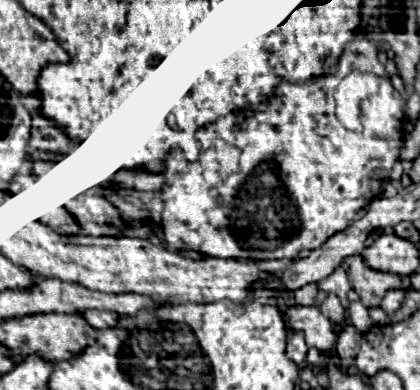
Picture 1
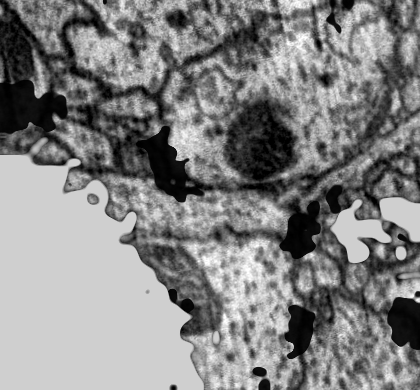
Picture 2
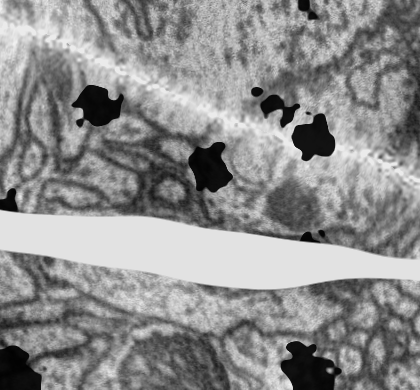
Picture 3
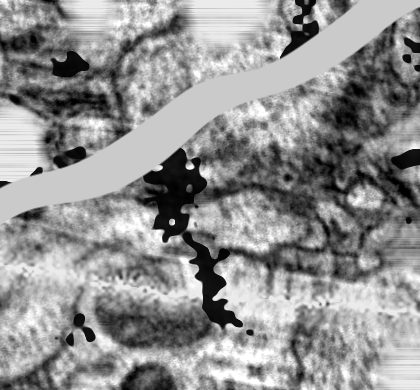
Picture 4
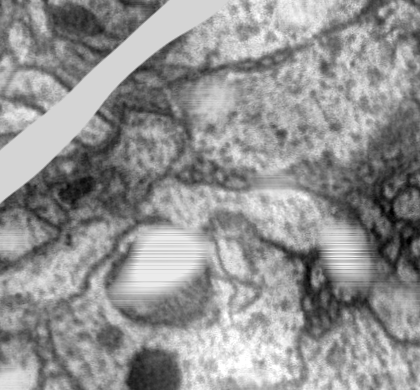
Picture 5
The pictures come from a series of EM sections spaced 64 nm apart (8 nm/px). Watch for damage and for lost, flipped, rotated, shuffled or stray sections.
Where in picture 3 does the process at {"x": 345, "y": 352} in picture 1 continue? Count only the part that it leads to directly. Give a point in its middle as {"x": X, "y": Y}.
{"x": 377, "y": 355}

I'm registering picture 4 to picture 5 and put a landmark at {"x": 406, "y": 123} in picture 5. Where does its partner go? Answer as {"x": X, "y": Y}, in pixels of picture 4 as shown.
{"x": 344, "y": 108}

